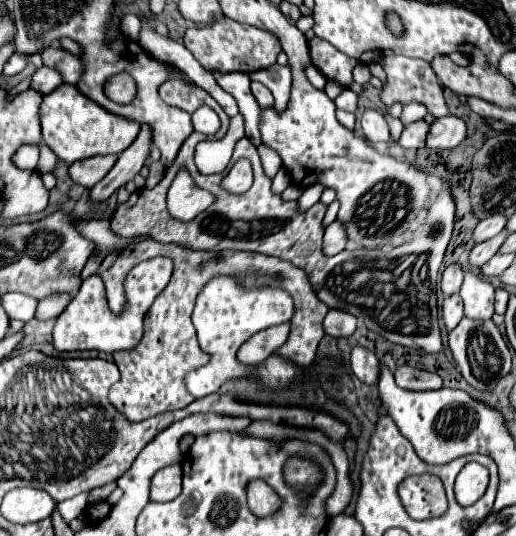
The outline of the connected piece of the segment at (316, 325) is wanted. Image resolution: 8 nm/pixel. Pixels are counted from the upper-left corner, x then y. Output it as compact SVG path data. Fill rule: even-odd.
M144 239L144 241L130 243L130 245L118 247L118 249L108 249L108 251L94 249L92 257L88 259L88 263L82 271L82 277L84 279L90 275L102 277L112 309L122 311L124 301L126 301L122 283L124 283L128 271L132 267L136 267L138 263L158 257L158 255L170 257L174 261L172 279L170 279L166 291L160 293L156 297L156 301L152 303L152 307L148 309L148 315L144 319L144 339L140 341L140 345L132 351L114 353L114 361L120 369L122 379L112 385L108 401L128 421L138 423L138 421L144 421L148 417L154 417L154 415L160 415L166 411L184 409L186 405L190 405L194 401L192 395L188 395L188 389L184 387L184 375L188 371L208 363L210 355L200 349L190 315L192 315L196 295L200 293L200 287L204 287L204 283L208 283L208 279L212 279L212 275L222 275L222 273L236 275L246 287L260 287L260 283L268 283L270 287L284 287L292 295L296 311L291 319L290 333L286 343L274 353L288 357L290 361L294 361L298 365L310 365L314 361L316 347L318 347L320 339L324 337L322 319L328 313L328 307L324 307L324 303L320 303L320 299L316 299L316 295L308 283L306 271L292 267L292 263L284 263L276 257L248 253L248 251L218 251L218 253L184 251L182 247L162 245L152 239Z

